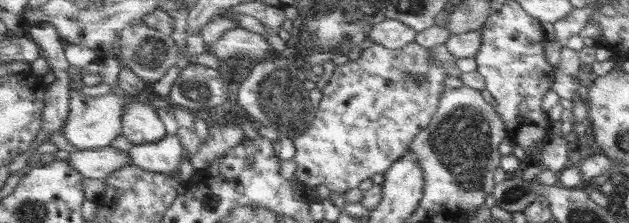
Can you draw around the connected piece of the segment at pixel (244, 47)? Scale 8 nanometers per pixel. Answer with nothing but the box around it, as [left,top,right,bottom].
[206,26,276,60]

